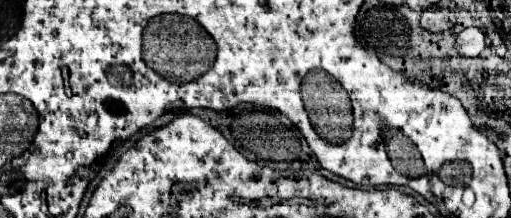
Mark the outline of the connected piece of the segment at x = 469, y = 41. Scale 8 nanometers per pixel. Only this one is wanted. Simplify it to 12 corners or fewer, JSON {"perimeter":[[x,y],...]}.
{"perimeter":[[464,28],[456,36],[462,56],[478,56],[484,50],[480,28]]}

